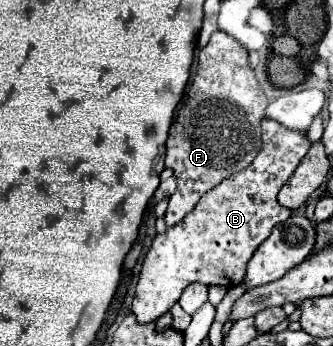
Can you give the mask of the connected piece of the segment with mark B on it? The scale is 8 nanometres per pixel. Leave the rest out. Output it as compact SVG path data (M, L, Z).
M262 119L262 149L252 165L204 193L194 211L164 233L158 233L152 241L132 301L138 323L150 323L170 311L190 283L198 281L226 289L242 283L246 263L256 247L270 235L276 223L292 215L290 209L276 201L276 195L308 149L310 139L306 133L300 135L298 131L288 131L288 127L280 127L274 119Z

